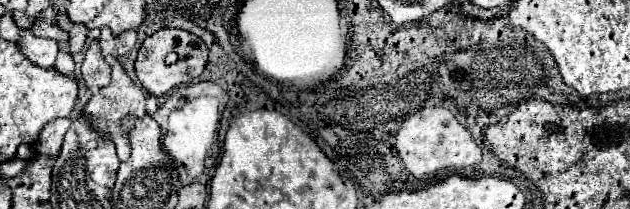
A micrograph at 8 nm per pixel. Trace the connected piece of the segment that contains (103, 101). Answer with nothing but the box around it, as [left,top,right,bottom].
[83,60,145,160]

